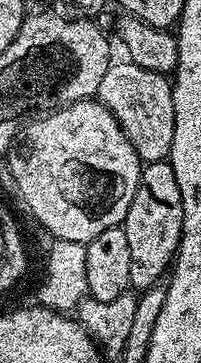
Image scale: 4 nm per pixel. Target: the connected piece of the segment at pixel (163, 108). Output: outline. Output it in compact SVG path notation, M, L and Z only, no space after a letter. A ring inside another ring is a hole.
M131 63L109 64L106 75L102 75L98 100L116 117L141 162L162 161L171 154L176 124L172 87L165 74Z

